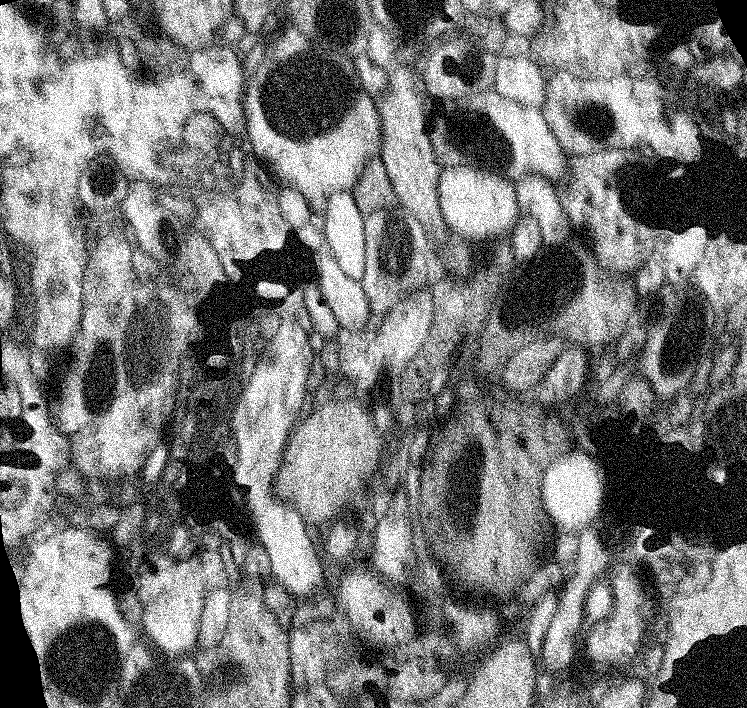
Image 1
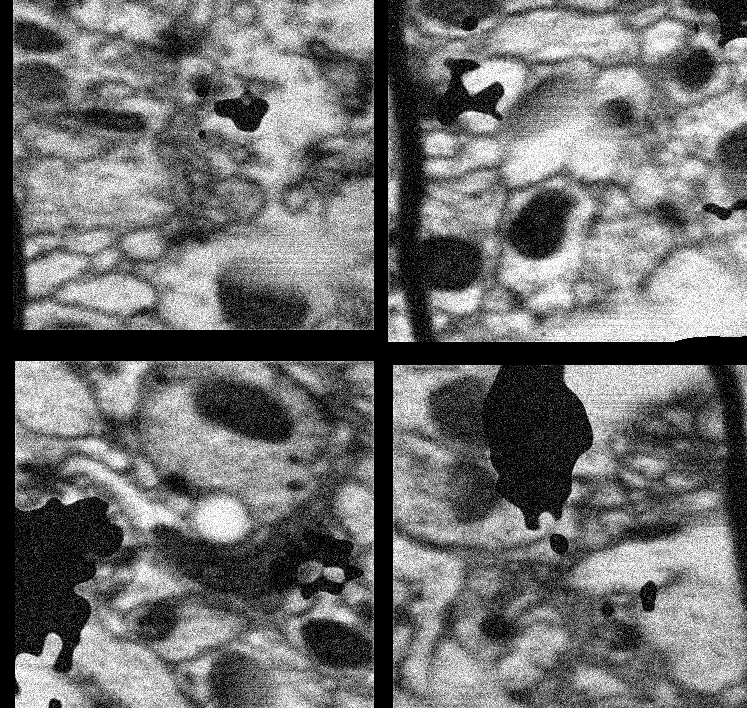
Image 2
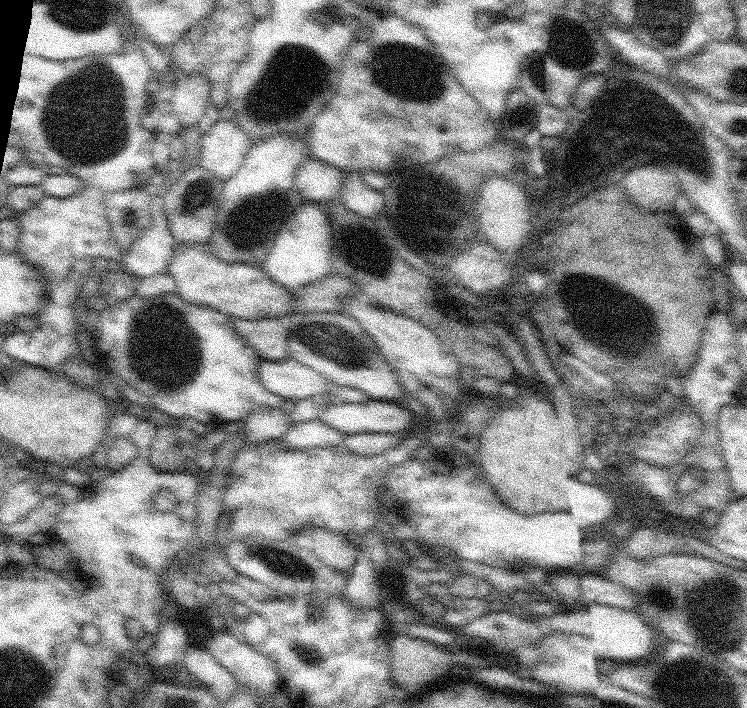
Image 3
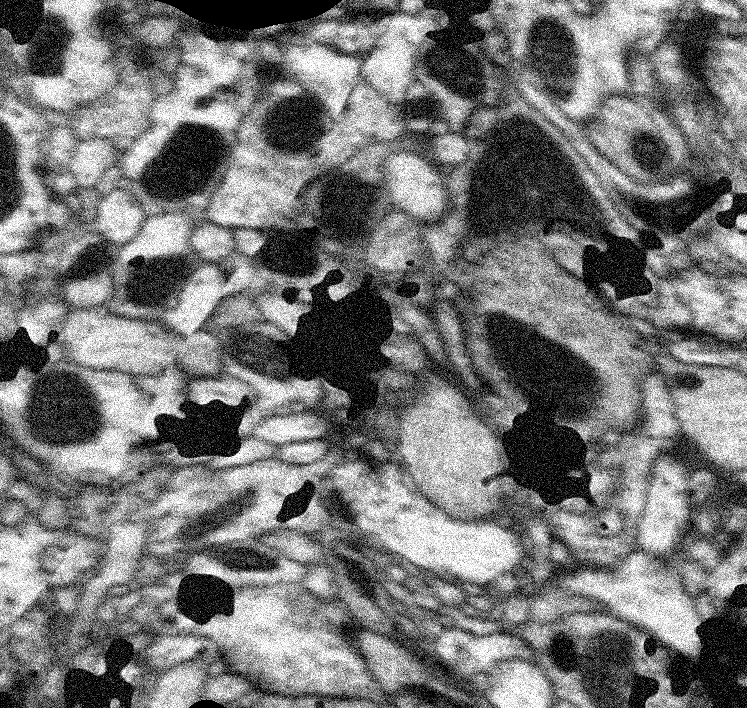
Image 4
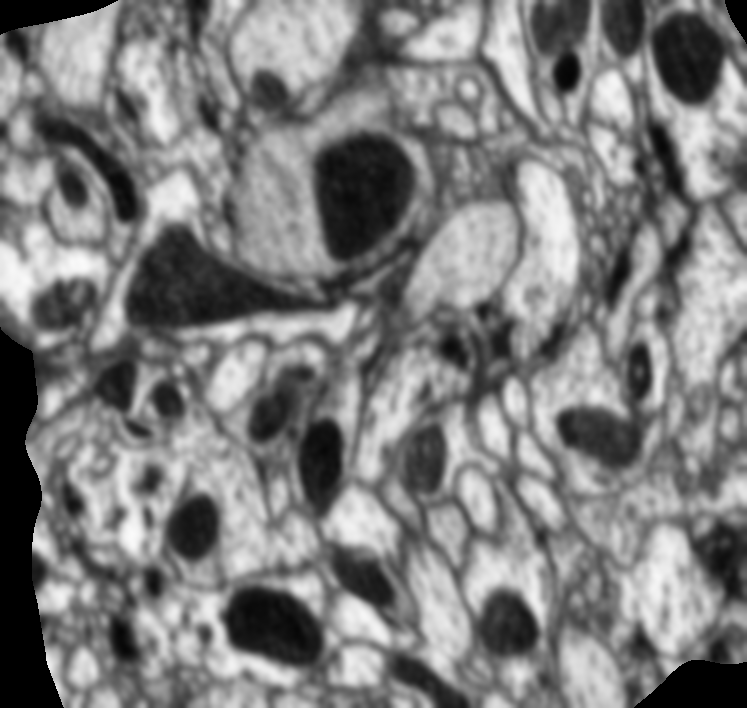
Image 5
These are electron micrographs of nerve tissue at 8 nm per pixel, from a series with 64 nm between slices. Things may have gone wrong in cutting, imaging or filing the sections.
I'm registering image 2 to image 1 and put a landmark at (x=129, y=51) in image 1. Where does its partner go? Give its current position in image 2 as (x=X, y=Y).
(x=336, y=144)

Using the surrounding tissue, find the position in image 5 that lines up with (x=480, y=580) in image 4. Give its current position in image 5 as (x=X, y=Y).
(x=561, y=177)

